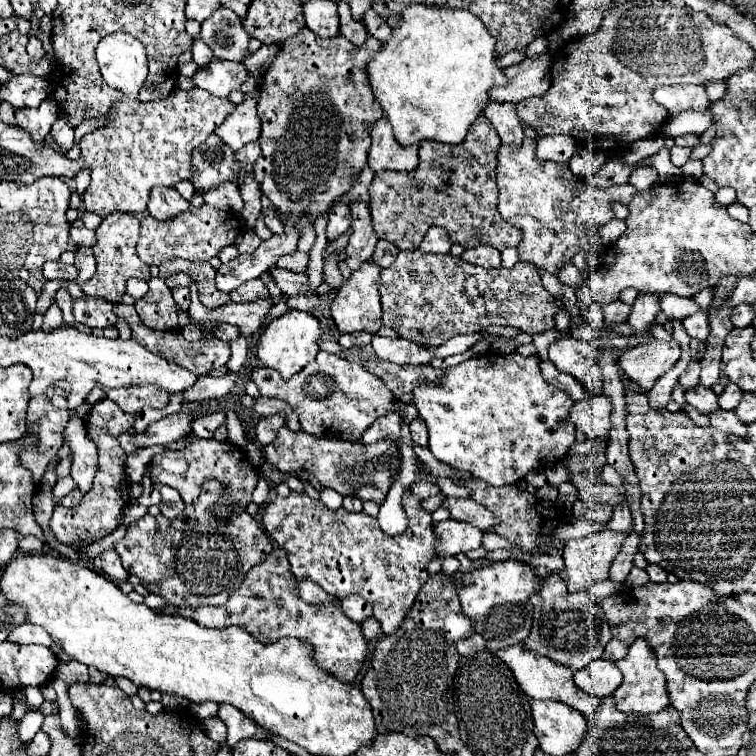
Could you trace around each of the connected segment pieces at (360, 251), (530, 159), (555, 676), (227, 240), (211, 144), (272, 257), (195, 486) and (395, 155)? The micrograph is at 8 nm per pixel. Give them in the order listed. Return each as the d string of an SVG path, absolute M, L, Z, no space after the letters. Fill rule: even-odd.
M352 203L350 213L352 213L352 235L344 249L346 253L344 263L348 265L350 271L356 271L362 263L370 259L378 239L372 229L372 217L366 203Z
M524 139L522 145L500 145L498 169L498 211L502 219L520 229L520 261L532 263L538 269L558 273L562 265L588 245L590 233L596 233L604 225L604 217L612 217L612 205L616 201L628 205L638 193L634 185L622 183L608 189L598 189L590 179L576 177L568 163L540 161L536 157L536 139Z
M522 643L510 647L510 649L500 649L496 651L496 655L510 667L510 671L514 673L518 685L522 685L522 691L532 697L532 699L554 699L554 701L564 701L566 705L570 705L572 709L580 711L588 723L592 725L594 721L594 713L600 705L600 699L594 697L594 695L588 695L584 689L576 687L574 681L572 681L572 669L570 667L564 667L564 665L558 665L556 661L550 661L542 655L536 655L536 653L528 653L522 649Z
M202 205L200 209L188 209L170 221L158 221L150 215L140 219L140 241L136 245L138 257L148 265L162 265L168 259L186 261L210 261L220 253L222 247L232 245L236 237L244 231L242 219L226 211Z
M212 133L192 153L192 185L196 193L206 193L226 181L236 179L238 165L234 165L234 151Z
M288 219L286 233L282 237L272 237L264 241L254 253L238 255L230 263L224 263L216 271L216 287L224 293L230 293L242 283L250 279L258 279L264 271L268 271L278 261L280 255L296 251L296 243L298 243L298 229Z
M188 433L184 439L188 441L184 449L162 451L162 453L152 457L152 461L150 461L152 485L174 487L180 493L184 505L190 505L190 503L194 503L198 499L204 481L216 479L216 481L220 481L224 485L224 497L214 503L210 513L214 513L214 517L218 521L228 521L228 517L232 513L230 511L232 505L240 505L242 509L246 509L248 503L252 503L252 491L256 489L256 481L258 481L256 469L252 467L246 451L240 449L238 445L232 445L230 441L202 439L202 437L194 435L194 433Z
M382 117L372 125L372 147L368 153L368 167L376 173L382 169L414 171L418 167L418 145L402 147L394 141L390 123Z

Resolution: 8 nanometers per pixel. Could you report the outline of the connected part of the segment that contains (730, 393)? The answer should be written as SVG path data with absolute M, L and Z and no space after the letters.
M728 383L724 393L718 397L718 405L722 409L734 409L734 405L738 405L740 397L742 397L742 389L738 389L738 385L734 385L734 383Z

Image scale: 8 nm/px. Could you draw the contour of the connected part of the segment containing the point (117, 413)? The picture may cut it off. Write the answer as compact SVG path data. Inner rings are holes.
M108 397L98 401L86 417L88 435L98 445L98 471L94 477L94 487L90 489L90 493L84 495L84 501L82 501L82 505L78 505L78 509L66 509L62 505L56 505L54 515L48 523L48 527L52 529L52 533L56 535L56 539L60 543L74 547L82 555L86 553L86 547L78 547L76 541L80 541L80 539L98 541L104 535L108 535L110 531L114 531L118 527L118 519L120 519L122 511L130 503L128 485L126 485L128 479L124 473L126 453L118 445L118 435L124 431L130 431L132 425L134 425L134 415L118 409L118 405L114 405L114 401L110 401Z

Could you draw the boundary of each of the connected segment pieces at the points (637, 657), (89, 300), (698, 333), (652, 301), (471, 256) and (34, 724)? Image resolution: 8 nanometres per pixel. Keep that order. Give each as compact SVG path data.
M636 639L630 645L628 655L624 659L616 661L616 667L624 675L622 685L612 695L614 701L616 701L616 709L618 711L638 713L638 715L650 715L650 713L662 711L664 707L670 705L668 693L666 693L666 683L664 683L664 673L658 671L656 661L654 661L654 651L650 649L650 645L644 639Z
M80 297L72 303L72 313L78 323L88 327L110 327L116 325L118 317L114 315L114 305L102 297Z
M702 311L686 317L682 323L684 323L684 327L686 327L686 331L688 331L688 335L690 335L692 339L706 341L710 327L708 327L708 317L706 317Z
M638 293L632 305L628 325L632 325L636 335L642 335L650 329L658 311L660 311L660 293Z
M480 245L478 249L466 249L460 255L460 259L466 263L472 263L472 265L480 265L484 269L500 267L500 251L490 249L490 245Z
M30 711L30 713L26 713L26 715L18 721L18 729L16 729L16 733L18 733L20 743L28 745L28 743L34 739L34 735L40 731L42 717L44 717L44 715L38 713L38 711Z

